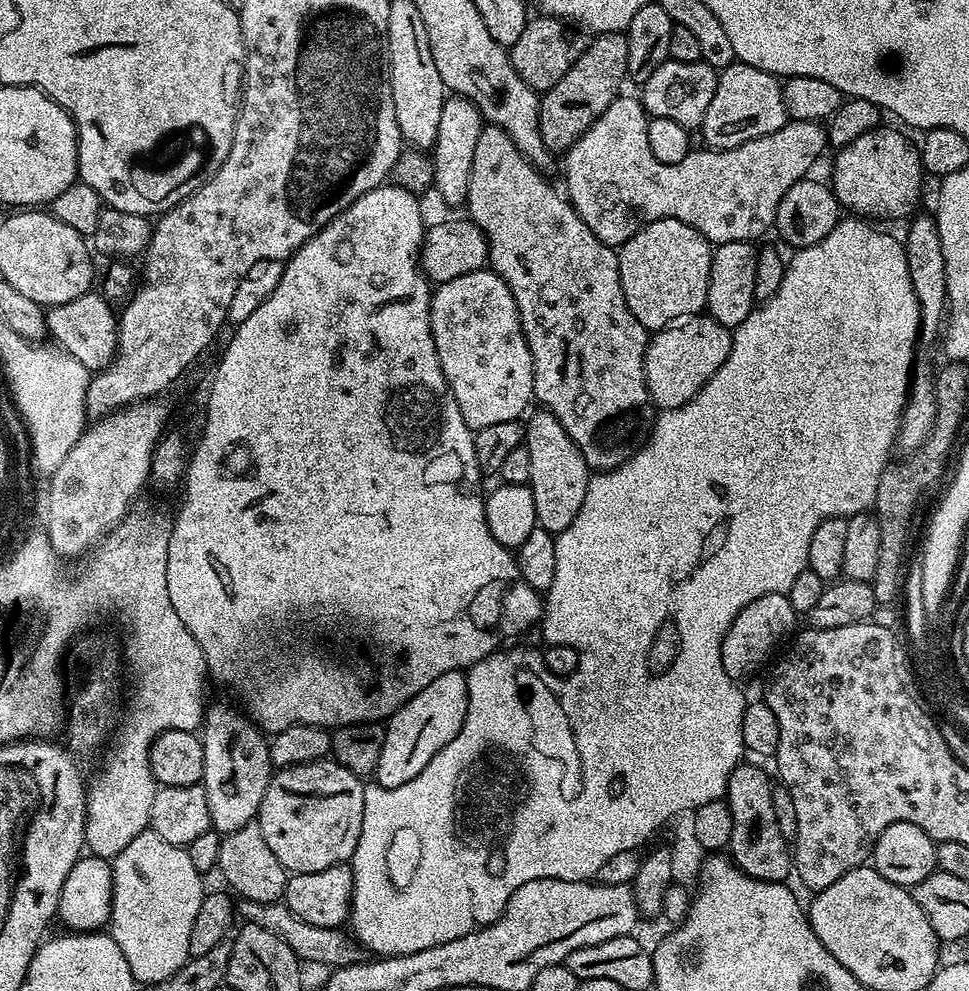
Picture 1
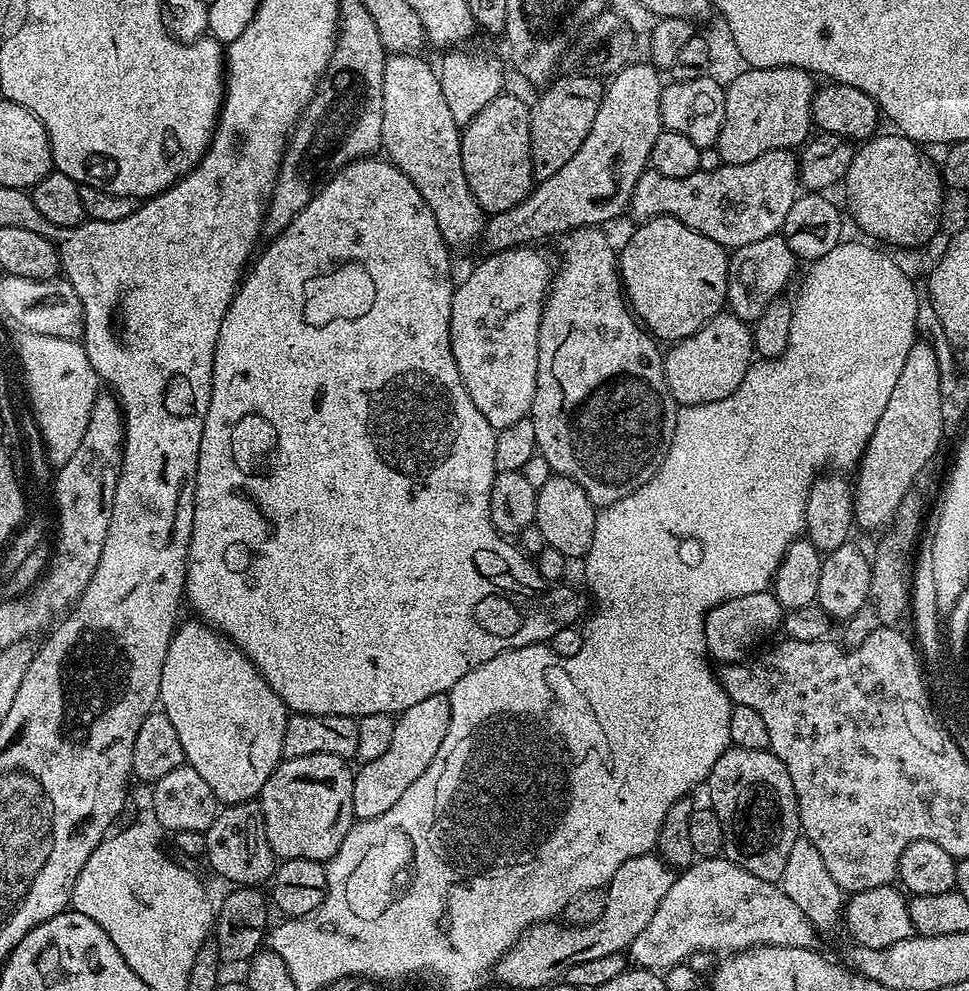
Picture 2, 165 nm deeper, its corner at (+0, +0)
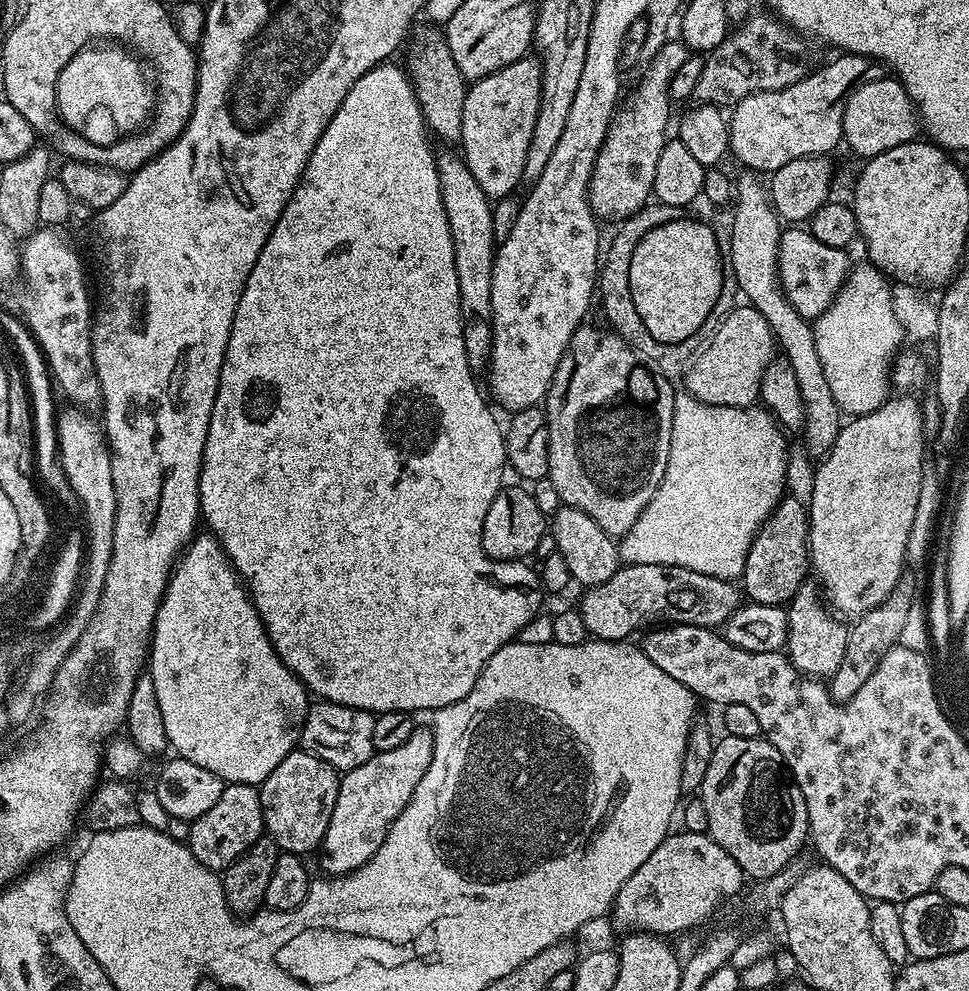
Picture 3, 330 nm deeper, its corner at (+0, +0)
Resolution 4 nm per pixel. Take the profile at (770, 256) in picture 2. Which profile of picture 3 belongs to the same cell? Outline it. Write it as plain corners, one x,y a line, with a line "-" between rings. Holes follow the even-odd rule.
788,226
781,231
778,250
780,285
804,320
816,321
832,305
850,271
848,254
845,249
826,246
807,227

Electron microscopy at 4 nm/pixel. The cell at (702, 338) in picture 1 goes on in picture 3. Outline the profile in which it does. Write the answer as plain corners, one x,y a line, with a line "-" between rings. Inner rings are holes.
738,306
718,326
714,338
703,345
701,352
695,353
694,359
689,363
686,375
683,377
683,387
694,398
706,402
710,406
730,406
731,408
751,408
760,399
760,383
762,374
766,374
766,366
777,355
778,345
772,335
770,326
762,314
751,306

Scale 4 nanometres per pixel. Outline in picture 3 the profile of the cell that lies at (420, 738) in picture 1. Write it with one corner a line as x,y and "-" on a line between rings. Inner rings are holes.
418,726
402,746
377,752
362,766
349,768
341,775
338,802
334,802
334,814
330,814
330,826
319,853
320,864
329,877
347,876
374,858
390,826
406,810
414,790
418,790
418,782
422,782
422,774
426,774
433,758
432,729

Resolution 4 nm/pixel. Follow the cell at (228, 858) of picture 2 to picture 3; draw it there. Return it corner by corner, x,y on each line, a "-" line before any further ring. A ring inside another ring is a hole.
225,784
222,798
218,798
216,805
191,821
187,845
202,866
220,874
239,856
244,856
246,850
250,850
250,846
254,846
254,842
258,842
265,832
259,787
255,784

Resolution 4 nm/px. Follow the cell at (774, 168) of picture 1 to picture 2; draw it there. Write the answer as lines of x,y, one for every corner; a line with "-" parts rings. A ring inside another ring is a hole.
783,148
762,154
754,158
754,162
721,163
719,167
713,172
701,170
686,178
666,178
666,174
645,170
642,178
638,178
638,186
634,186
630,205
631,215
636,215
637,221
640,222
652,220
655,216
673,216
678,222
690,226
690,230
718,242
726,250
750,246
750,242
758,242
762,238
777,235
786,222
786,214
789,213
790,206
794,205
798,197
800,165
797,153

